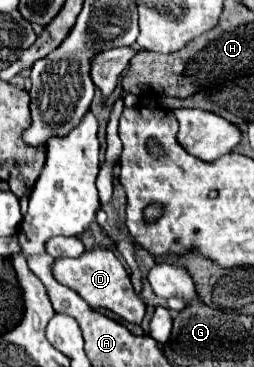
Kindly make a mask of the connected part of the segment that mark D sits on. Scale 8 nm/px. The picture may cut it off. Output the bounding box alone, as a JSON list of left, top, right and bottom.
[52,248,146,324]

